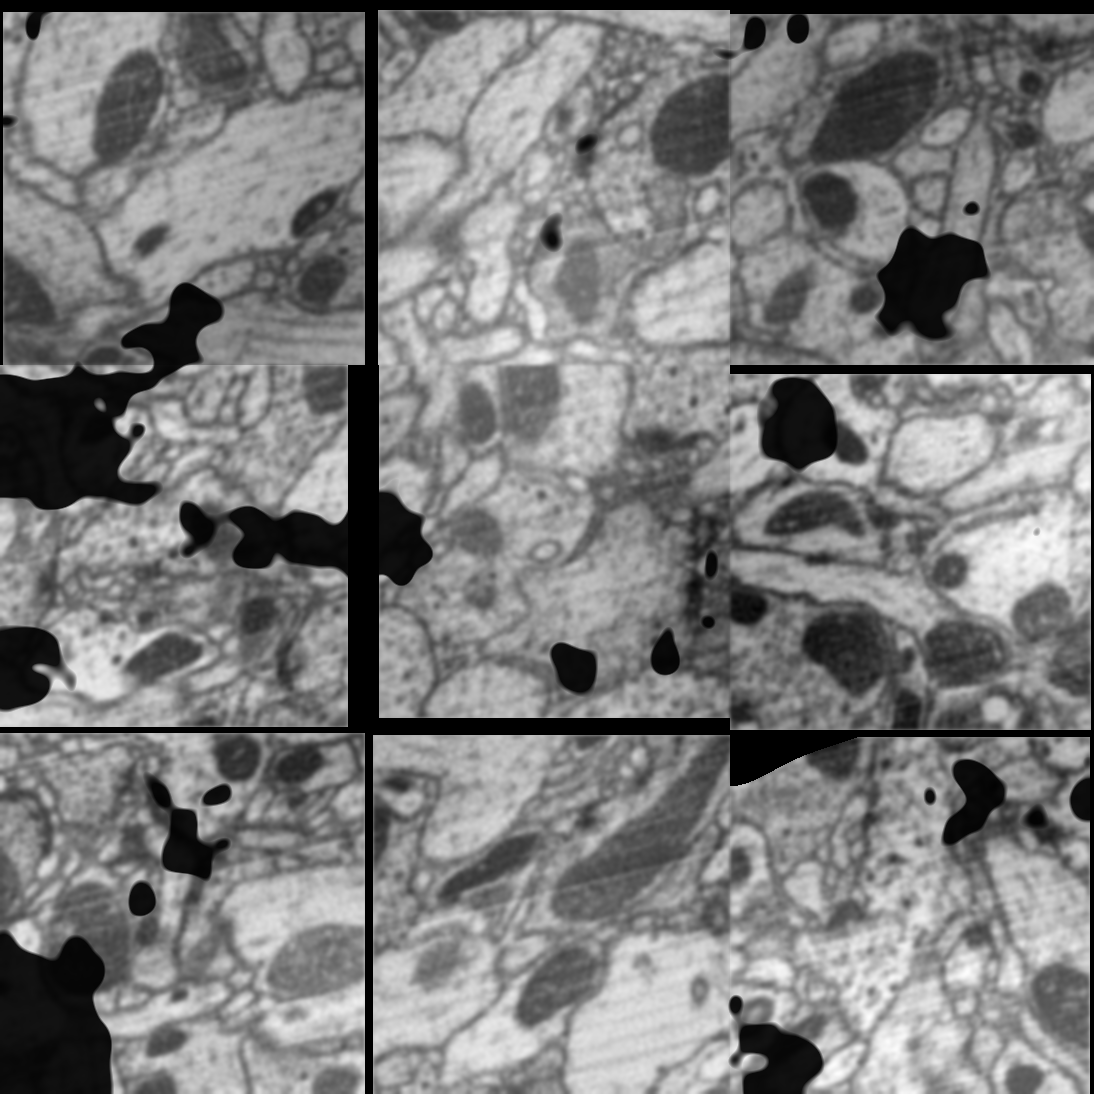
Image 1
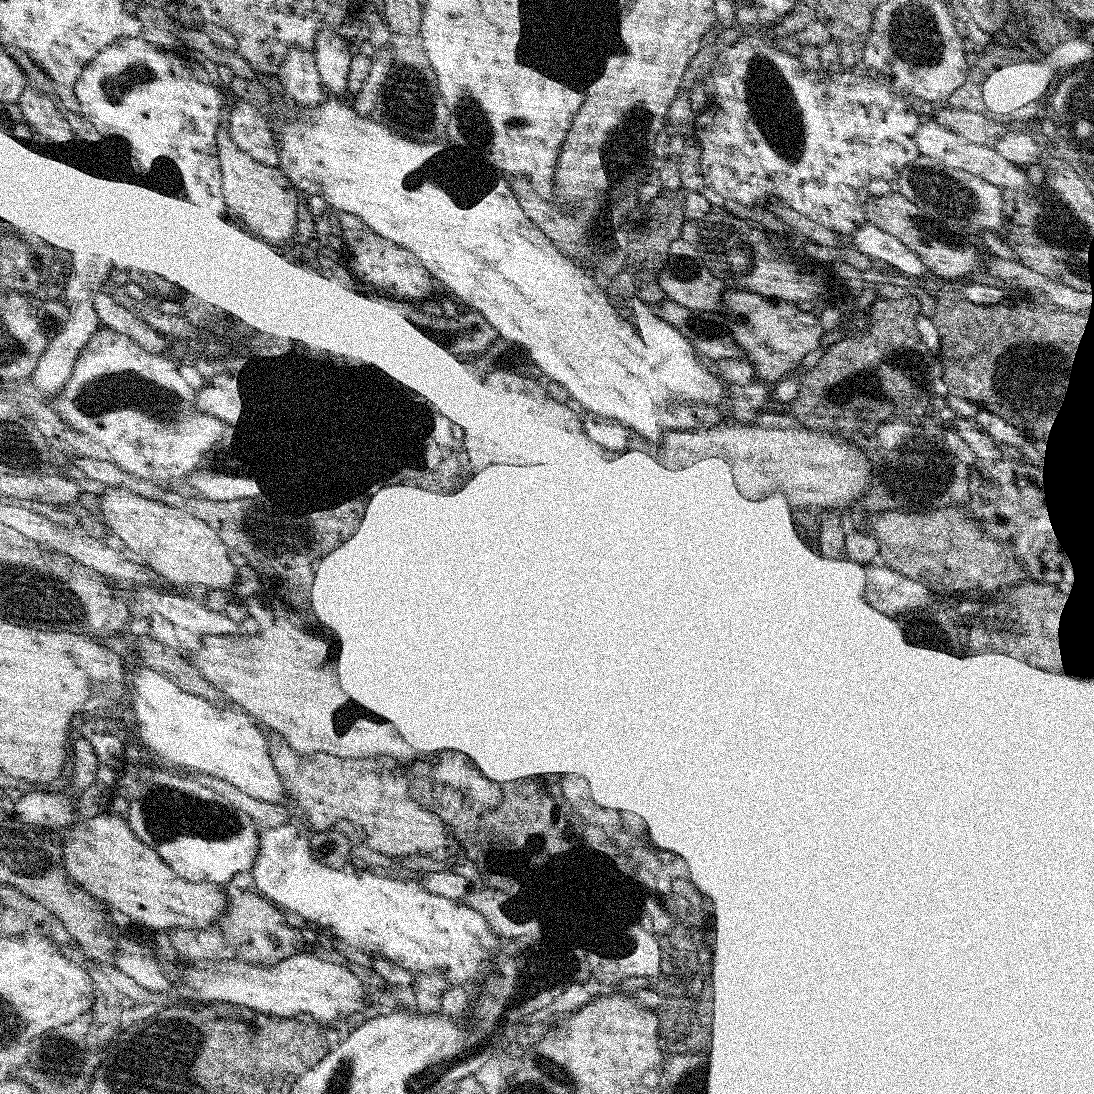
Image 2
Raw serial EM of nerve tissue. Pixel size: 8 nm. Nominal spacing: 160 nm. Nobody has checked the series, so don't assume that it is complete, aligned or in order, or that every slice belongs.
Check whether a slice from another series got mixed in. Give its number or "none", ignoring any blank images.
none

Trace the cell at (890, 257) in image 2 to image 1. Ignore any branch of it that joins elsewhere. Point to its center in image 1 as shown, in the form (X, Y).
(844, 1062)

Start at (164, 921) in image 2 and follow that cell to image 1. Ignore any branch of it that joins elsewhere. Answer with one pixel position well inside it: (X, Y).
(925, 454)

